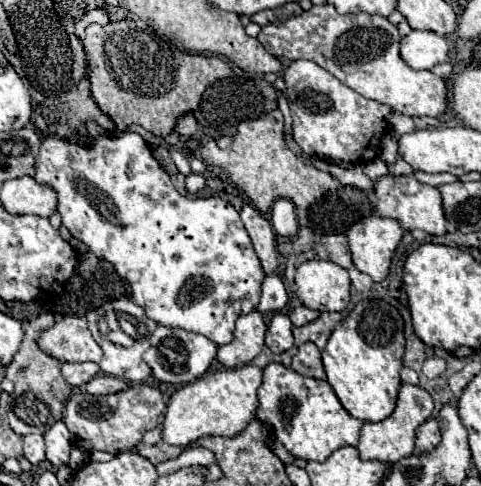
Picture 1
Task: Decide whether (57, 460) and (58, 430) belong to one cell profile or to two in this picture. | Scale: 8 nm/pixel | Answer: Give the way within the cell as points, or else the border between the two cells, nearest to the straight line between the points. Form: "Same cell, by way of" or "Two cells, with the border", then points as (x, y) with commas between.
Same cell, by way of (57, 446)

